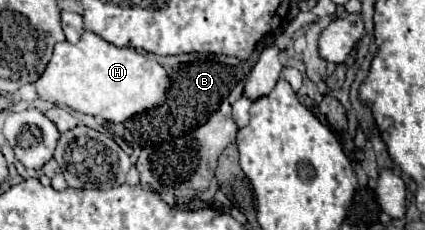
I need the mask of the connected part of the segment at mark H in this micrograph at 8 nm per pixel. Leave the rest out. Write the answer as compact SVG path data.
M85 31L75 45L69 41L55 43L43 75L33 83L41 99L85 115L99 115L111 123L123 123L145 109L161 105L169 85L167 71L151 55L131 47L115 47L93 31Z

